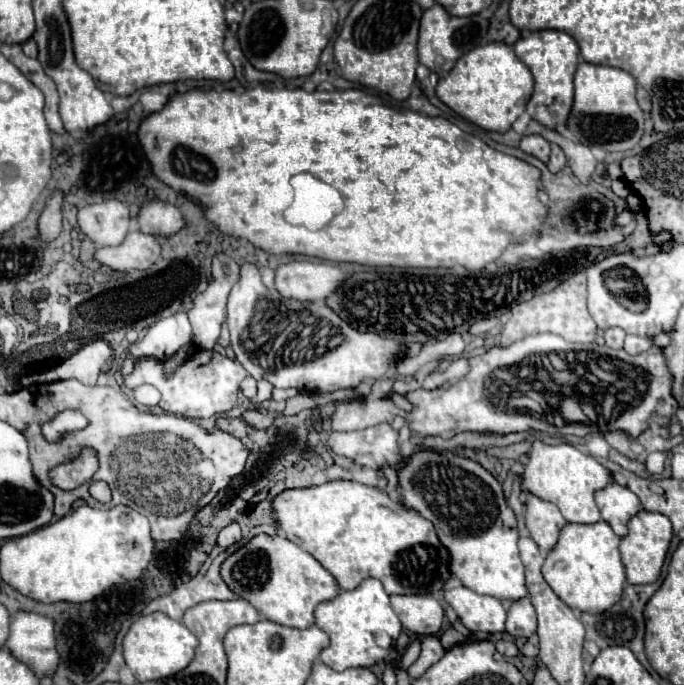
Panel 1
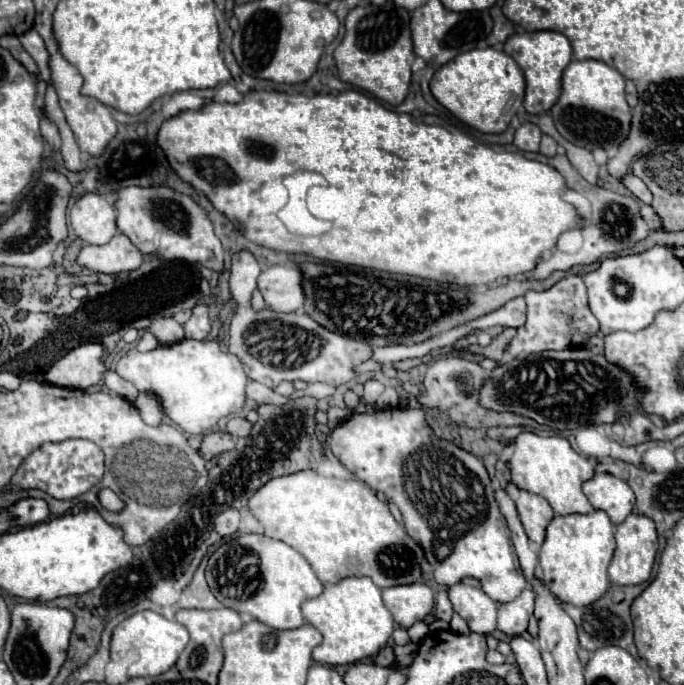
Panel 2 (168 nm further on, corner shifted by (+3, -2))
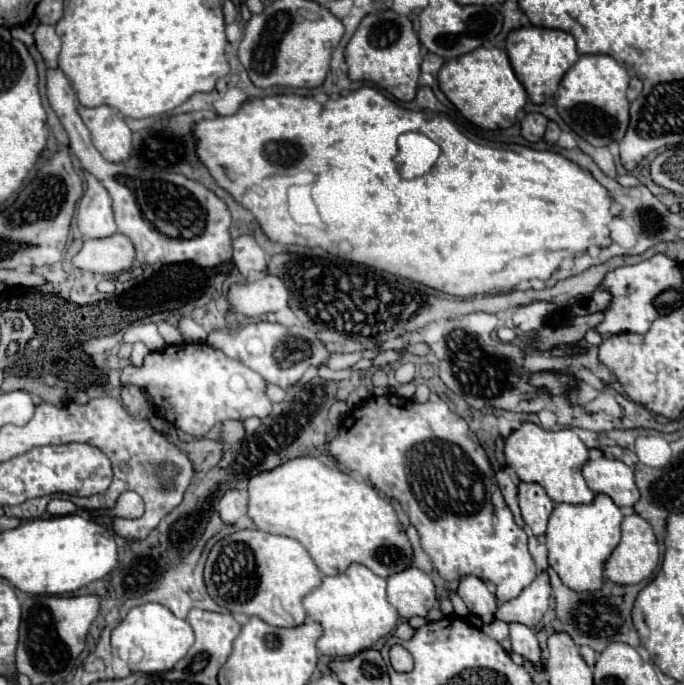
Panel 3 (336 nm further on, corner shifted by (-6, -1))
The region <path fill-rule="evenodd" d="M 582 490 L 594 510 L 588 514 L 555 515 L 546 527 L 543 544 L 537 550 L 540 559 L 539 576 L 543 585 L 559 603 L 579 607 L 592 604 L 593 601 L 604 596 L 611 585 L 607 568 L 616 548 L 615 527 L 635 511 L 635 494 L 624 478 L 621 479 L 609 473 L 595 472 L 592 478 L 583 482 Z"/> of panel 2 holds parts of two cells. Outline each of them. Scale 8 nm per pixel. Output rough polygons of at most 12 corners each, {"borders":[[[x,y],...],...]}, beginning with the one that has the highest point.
{"borders":[[[595,472],[582,490],[616,526],[635,511],[624,478]],[[604,510],[555,515],[537,552],[559,603],[604,596],[616,548]]]}

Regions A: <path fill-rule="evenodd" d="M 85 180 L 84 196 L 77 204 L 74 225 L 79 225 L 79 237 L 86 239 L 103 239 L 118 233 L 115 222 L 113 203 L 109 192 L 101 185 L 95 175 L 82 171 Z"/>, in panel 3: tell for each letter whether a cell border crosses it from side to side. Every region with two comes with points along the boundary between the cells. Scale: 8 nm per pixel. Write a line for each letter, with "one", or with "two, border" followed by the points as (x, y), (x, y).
A: one

